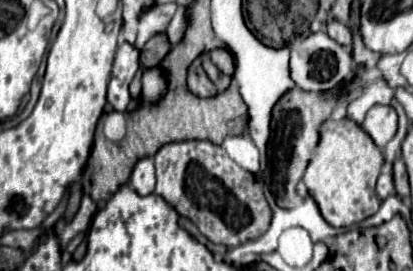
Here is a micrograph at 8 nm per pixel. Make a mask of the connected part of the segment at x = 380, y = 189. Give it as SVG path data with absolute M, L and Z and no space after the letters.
M379 175L379 179L377 179L377 195L381 197L381 199L385 199L385 197L389 197L389 195L393 195L395 193L395 187L393 187L393 177L391 175Z

